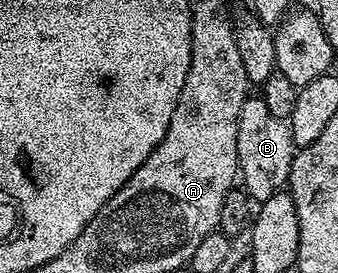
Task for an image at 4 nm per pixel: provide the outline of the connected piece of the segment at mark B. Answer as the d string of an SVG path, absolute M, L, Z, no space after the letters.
M248 95L237 118L237 158L241 184L243 180L242 191L255 202L268 200L273 198L273 194L284 191L291 178L296 151L290 123L281 118L273 118L262 95Z

